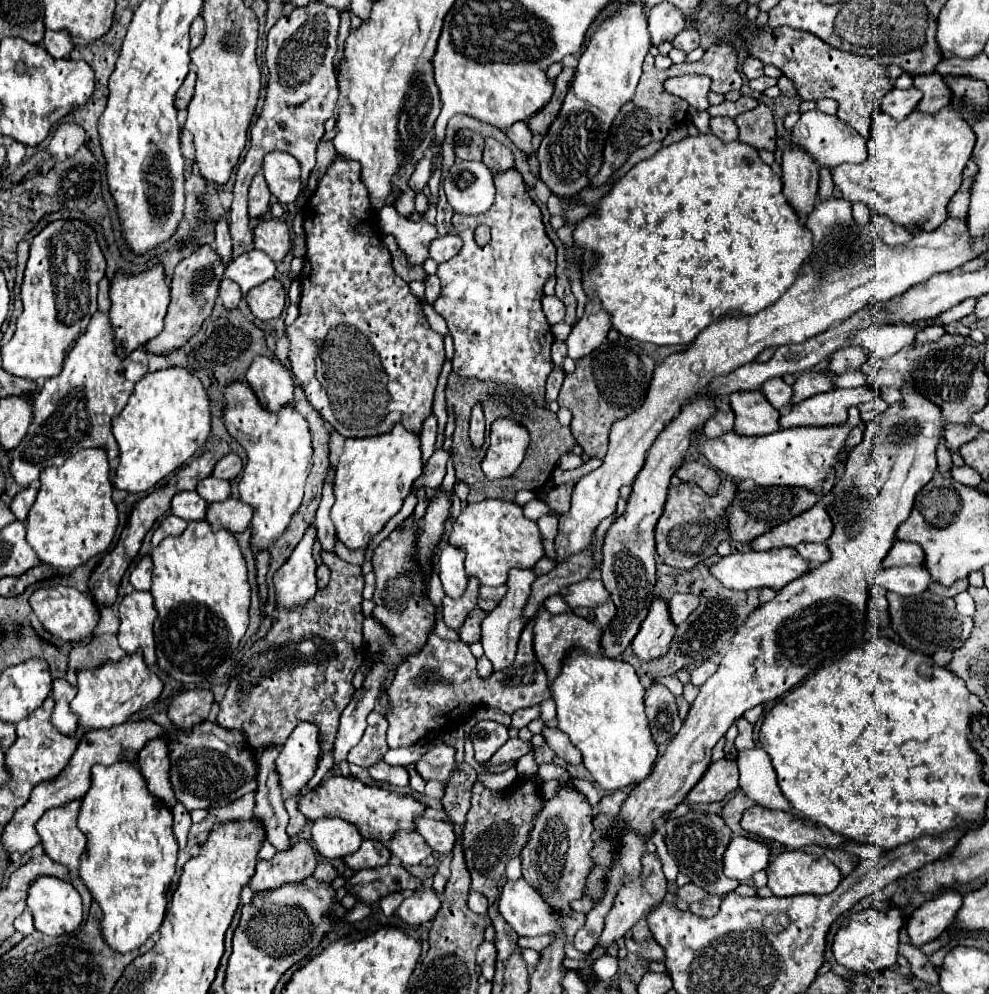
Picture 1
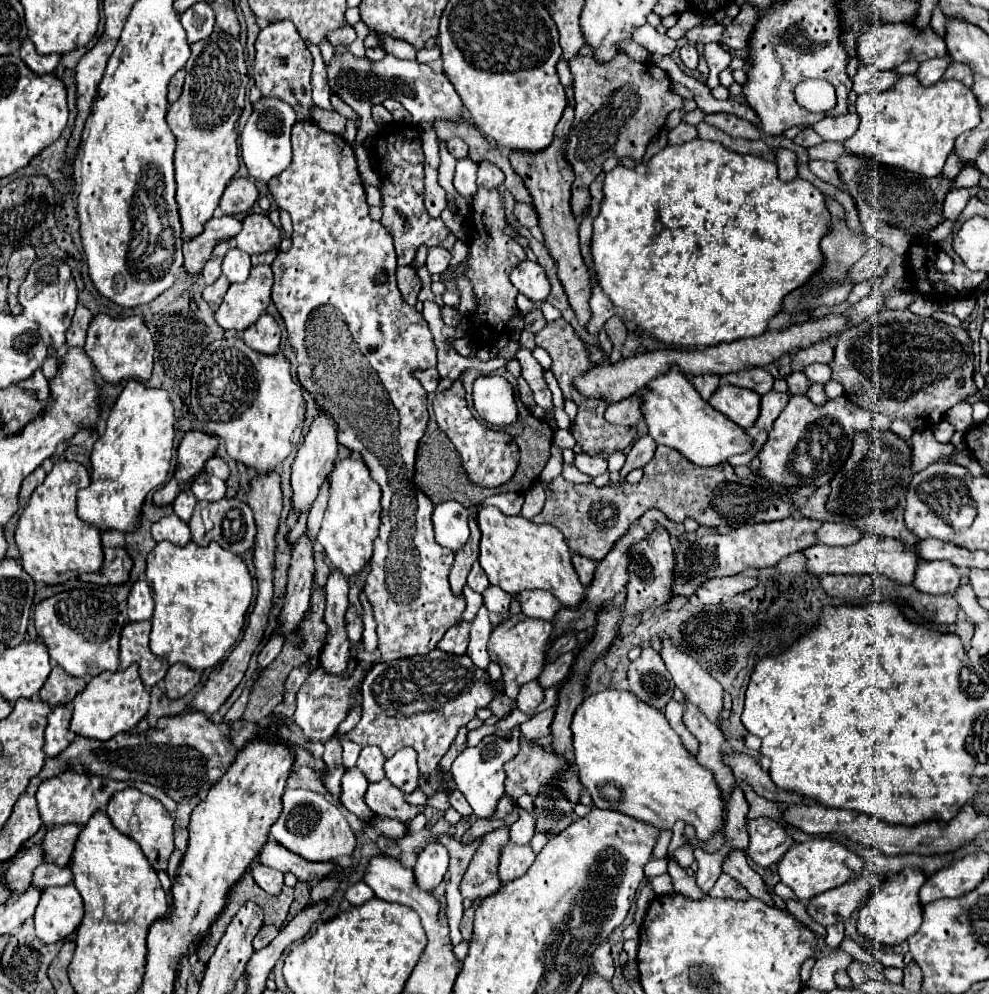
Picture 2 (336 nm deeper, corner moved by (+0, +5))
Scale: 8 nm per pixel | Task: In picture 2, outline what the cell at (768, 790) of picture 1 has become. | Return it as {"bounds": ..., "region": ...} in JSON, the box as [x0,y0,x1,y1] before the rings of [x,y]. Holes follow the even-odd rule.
{"bounds":[662,637,724,729],"region":[[[664,637],[662,643],[664,643],[662,659],[668,671],[672,673],[676,687],[684,693],[688,703],[696,705],[718,729],[722,729],[722,723],[724,723],[724,719],[720,717],[724,709],[722,685],[710,673],[706,673],[690,655],[676,649],[668,641],[668,637]]]}

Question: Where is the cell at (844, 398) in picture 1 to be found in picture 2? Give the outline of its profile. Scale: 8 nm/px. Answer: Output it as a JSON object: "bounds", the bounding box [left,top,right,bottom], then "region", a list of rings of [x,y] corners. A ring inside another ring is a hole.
{"bounds":[758,395,890,487],"region":[[[792,395],[786,409],[774,421],[766,445],[758,453],[760,473],[778,485],[788,487],[820,487],[828,483],[840,465],[844,465],[856,431],[888,429],[890,419],[856,407],[846,397],[830,399],[826,405],[814,405],[806,395]]]}

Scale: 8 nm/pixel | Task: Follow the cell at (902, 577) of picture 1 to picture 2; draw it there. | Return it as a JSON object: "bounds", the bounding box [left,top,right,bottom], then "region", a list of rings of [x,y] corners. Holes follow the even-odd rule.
{"bounds":[912,561,960,595],"region":[[[918,561],[912,585],[930,595],[950,595],[960,583],[960,573],[950,561]]]}

